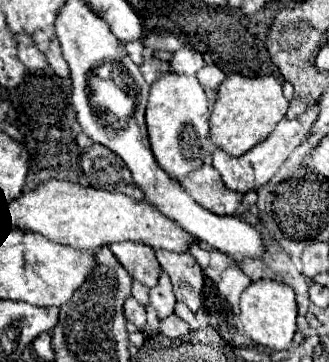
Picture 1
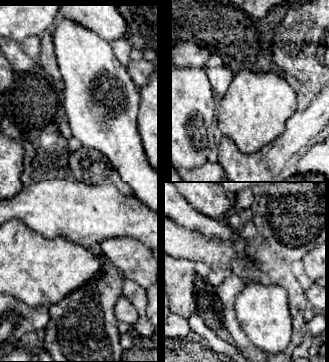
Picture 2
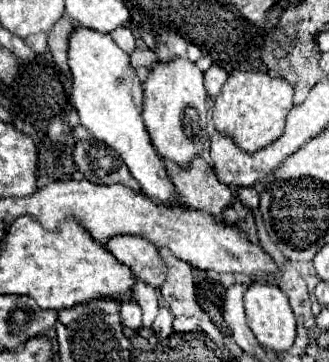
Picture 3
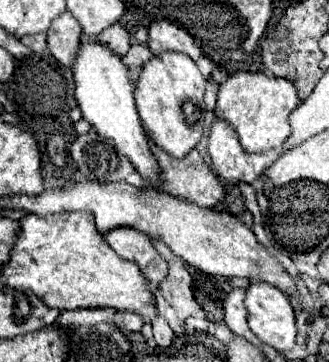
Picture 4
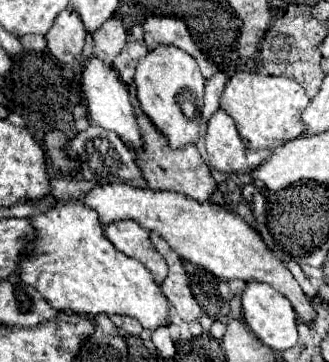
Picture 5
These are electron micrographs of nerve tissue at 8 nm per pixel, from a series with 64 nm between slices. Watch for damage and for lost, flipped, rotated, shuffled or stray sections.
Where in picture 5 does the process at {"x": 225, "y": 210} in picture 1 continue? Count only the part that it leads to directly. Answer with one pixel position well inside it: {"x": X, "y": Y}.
{"x": 183, "y": 171}

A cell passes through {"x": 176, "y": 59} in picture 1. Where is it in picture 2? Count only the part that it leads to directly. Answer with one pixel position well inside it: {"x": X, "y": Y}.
{"x": 185, "y": 54}

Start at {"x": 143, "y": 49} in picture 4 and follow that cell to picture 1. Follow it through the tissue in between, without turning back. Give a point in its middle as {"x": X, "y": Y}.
{"x": 153, "y": 69}

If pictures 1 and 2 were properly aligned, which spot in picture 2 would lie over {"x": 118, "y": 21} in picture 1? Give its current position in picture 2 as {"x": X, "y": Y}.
{"x": 110, "y": 27}

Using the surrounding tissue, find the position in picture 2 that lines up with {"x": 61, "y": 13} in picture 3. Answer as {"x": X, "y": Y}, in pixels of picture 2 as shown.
{"x": 53, "y": 19}

